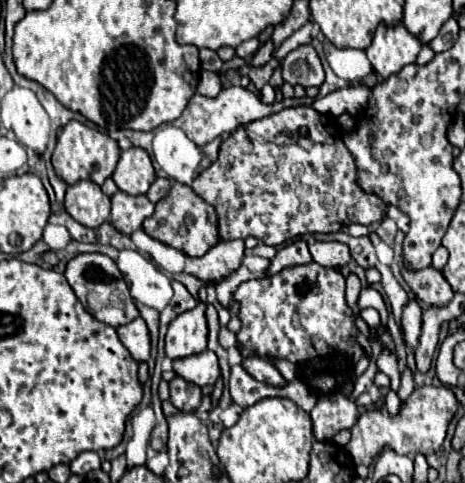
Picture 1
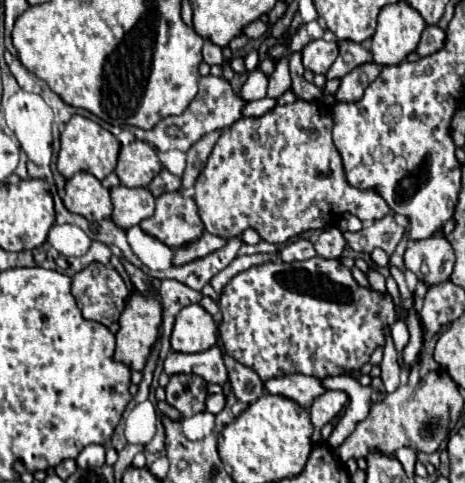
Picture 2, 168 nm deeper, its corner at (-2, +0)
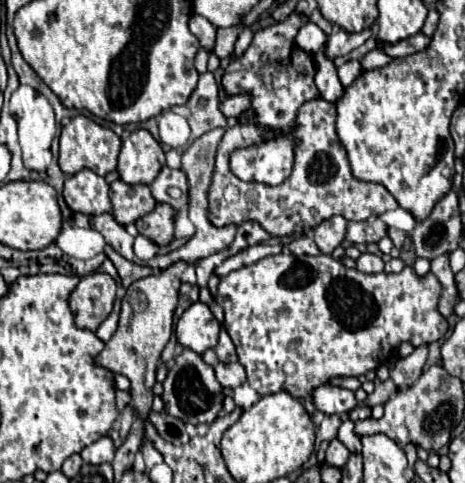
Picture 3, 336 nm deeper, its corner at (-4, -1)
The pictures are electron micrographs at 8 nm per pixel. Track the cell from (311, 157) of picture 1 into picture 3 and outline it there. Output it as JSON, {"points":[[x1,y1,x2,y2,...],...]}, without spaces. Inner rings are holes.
{"points":[[317,97,303,103,295,117,295,127,291,135,299,141,293,149,295,163,289,179,277,187,265,187,259,183,245,183,231,173,229,159,235,149,247,149,263,141,271,141,283,133,283,129,245,123,235,125,225,131,219,149,217,161,211,177,211,189,207,191,207,219,215,227,223,225,241,225,245,221,257,221,271,237,289,237,303,235,305,229,315,229,325,219,341,215,347,221,367,221,373,215,383,215,385,211,397,209,393,195,379,183,363,183,351,175,347,153,335,133,335,105]]}

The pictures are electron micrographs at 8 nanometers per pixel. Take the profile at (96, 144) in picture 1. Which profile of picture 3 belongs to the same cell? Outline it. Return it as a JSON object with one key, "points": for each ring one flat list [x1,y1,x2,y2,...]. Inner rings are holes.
{"points":[[85,115,73,117,63,129,61,129,61,147,59,147,59,167,61,171,71,177,81,169,91,169,97,175,107,175,109,171,115,171,117,167,117,155,121,149,121,139,107,127,97,125,93,119]]}

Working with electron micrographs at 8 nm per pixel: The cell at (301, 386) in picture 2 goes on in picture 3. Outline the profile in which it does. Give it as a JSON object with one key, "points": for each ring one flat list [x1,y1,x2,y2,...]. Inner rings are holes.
{"points":[[329,383,315,387,309,395,313,399,313,405,327,415,331,415,331,413,347,415,357,405,353,391,343,389,343,387,335,387]]}

